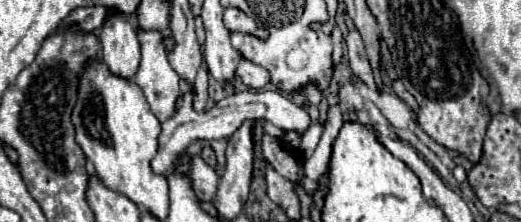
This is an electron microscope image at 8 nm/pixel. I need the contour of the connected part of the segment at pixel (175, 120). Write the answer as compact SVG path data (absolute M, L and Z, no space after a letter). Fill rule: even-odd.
M243 91L243 93L233 93L231 97L221 99L217 105L213 105L209 111L197 113L191 105L191 95L183 95L183 103L179 111L169 117L165 123L161 123L161 133L159 133L159 151L151 161L151 169L157 175L165 175L173 165L175 159L193 143L193 141L211 141L211 139L227 139L241 127L245 119L267 119L279 129L285 131L299 131L303 133L309 125L311 119L305 113L305 109L297 107L289 97L283 97L279 91Z

